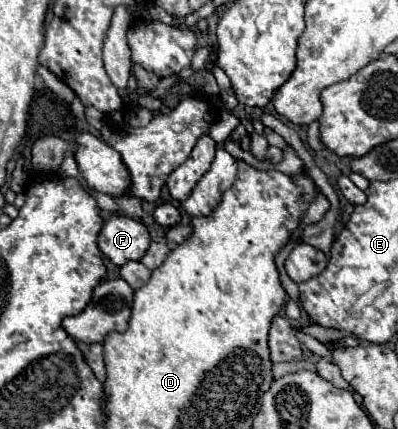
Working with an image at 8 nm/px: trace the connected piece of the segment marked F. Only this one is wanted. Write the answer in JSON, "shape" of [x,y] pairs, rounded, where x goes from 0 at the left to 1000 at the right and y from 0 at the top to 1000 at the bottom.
{"shape":[[[284,501],[264,510],[244,552],[254,590],[299,622],[319,608],[349,608],[374,580],[374,566],[379,552],[364,524],[309,501]]]}

